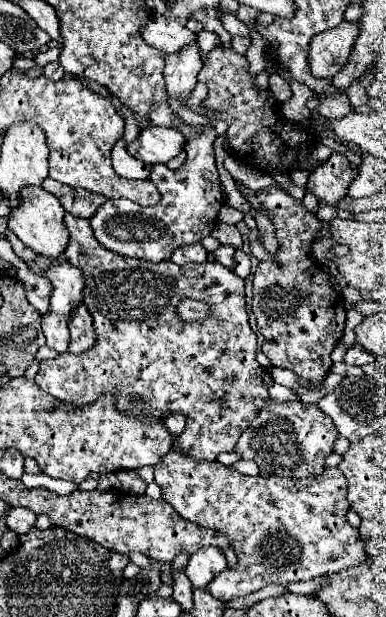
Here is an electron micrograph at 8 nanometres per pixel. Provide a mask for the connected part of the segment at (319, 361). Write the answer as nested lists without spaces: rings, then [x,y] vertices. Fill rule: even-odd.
[[[268,188],[258,192],[258,198],[272,212],[272,224],[280,242],[280,250],[272,256],[272,262],[260,262],[254,272],[252,312],[264,336],[262,352],[270,358],[272,366],[302,376],[298,378],[300,386],[318,390],[330,372],[330,352],[340,342],[346,322],[344,300],[332,288],[332,278],[324,272],[322,264],[310,260],[310,246],[322,224],[302,202],[284,190]]]

